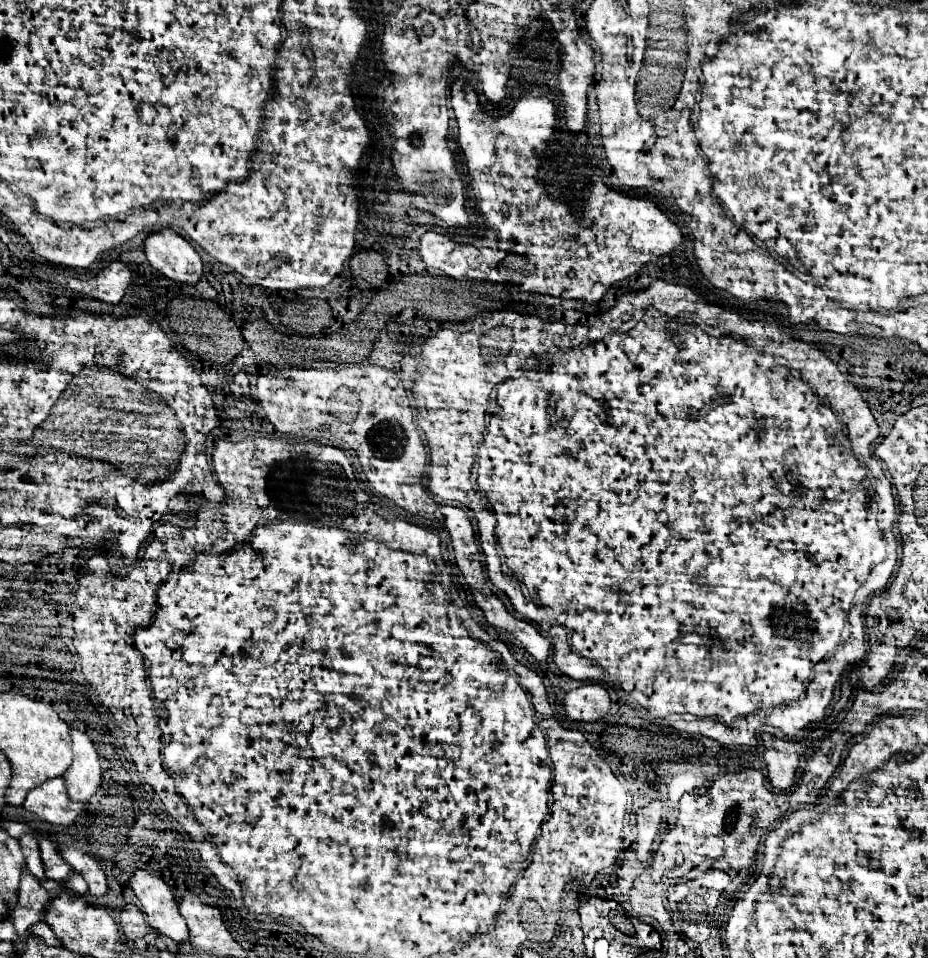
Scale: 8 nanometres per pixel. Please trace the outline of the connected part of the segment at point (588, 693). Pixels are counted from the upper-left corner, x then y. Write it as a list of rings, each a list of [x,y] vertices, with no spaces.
[[[587,684],[571,690],[565,696],[565,710],[571,720],[579,722],[597,722],[601,720],[611,706],[611,698],[601,684]]]

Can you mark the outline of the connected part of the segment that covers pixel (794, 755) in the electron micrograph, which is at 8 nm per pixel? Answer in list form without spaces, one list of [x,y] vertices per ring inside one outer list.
[[[763,732],[763,744],[765,744],[765,762],[767,762],[769,782],[777,786],[779,790],[791,788],[795,784],[797,768],[807,758],[805,752],[809,744],[795,742],[795,740],[781,740],[767,732]]]

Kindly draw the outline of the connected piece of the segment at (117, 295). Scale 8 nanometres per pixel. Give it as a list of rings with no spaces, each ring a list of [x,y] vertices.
[[[113,262],[97,276],[93,276],[93,298],[117,304],[123,300],[131,284],[131,270],[123,262]]]

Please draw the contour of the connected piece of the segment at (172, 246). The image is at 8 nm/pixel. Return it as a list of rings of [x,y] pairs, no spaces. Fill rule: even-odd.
[[[165,228],[145,240],[149,264],[171,280],[197,284],[203,276],[203,262],[197,250],[175,230]]]

